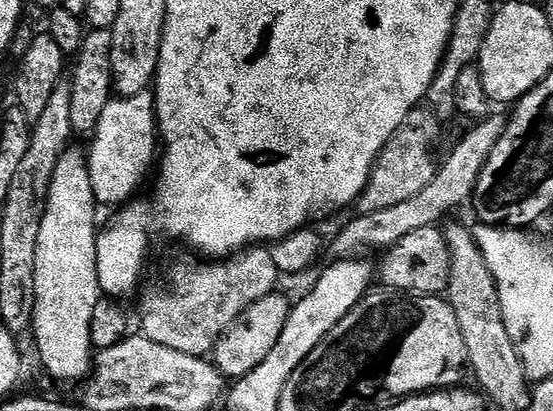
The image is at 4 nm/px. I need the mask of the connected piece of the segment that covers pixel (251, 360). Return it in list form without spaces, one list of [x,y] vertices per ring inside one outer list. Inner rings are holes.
[[[279,293],[261,296],[261,300],[249,304],[249,308],[245,308],[239,319],[219,337],[213,351],[213,361],[224,379],[238,380],[253,372],[253,368],[257,368],[257,364],[261,364],[267,359],[269,352],[273,352],[277,340],[281,340],[281,332],[285,332],[285,324],[289,324],[293,302]]]

